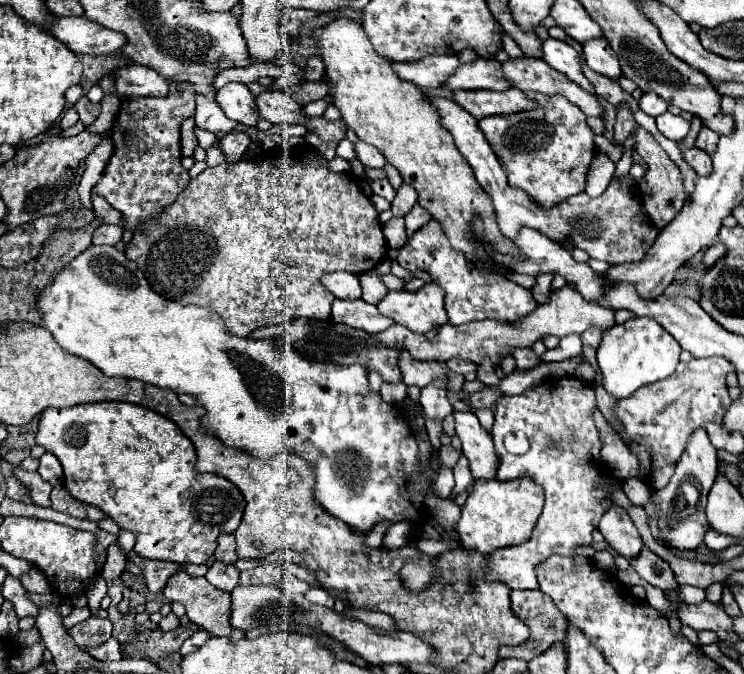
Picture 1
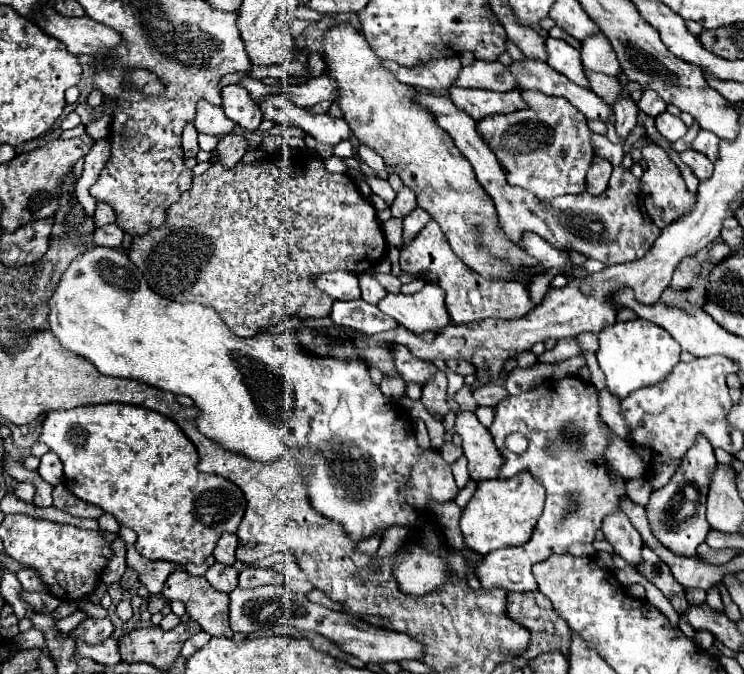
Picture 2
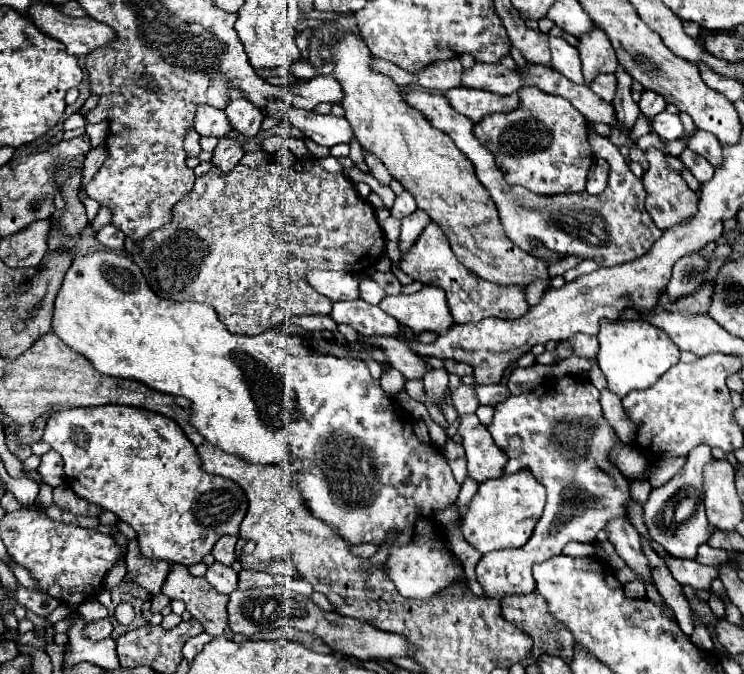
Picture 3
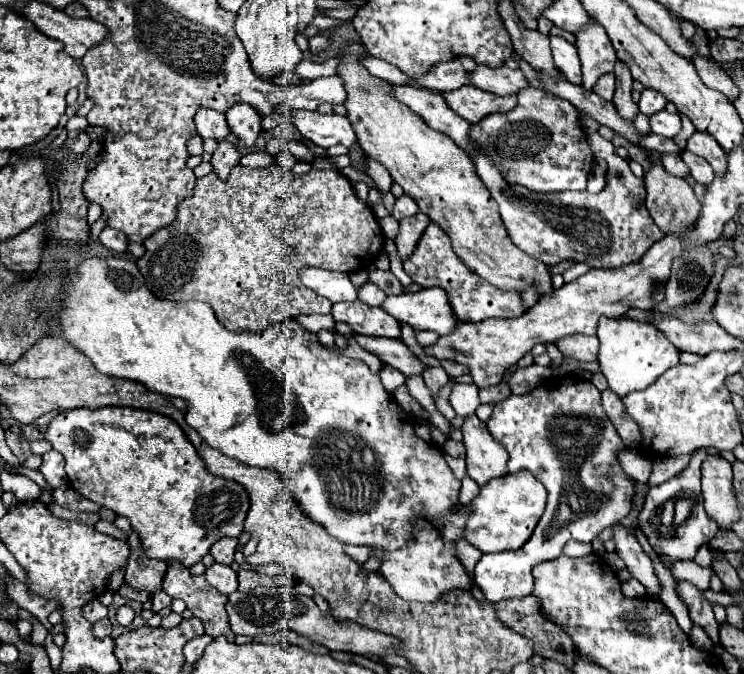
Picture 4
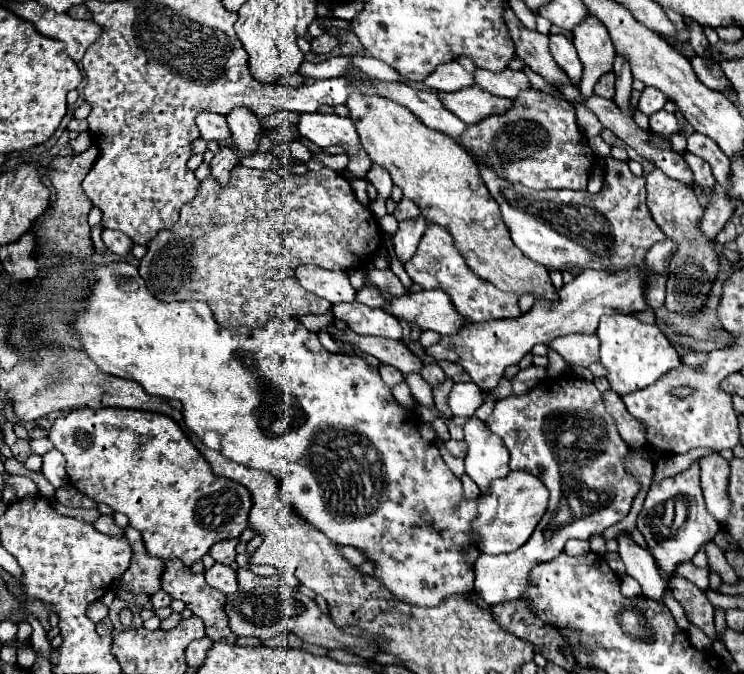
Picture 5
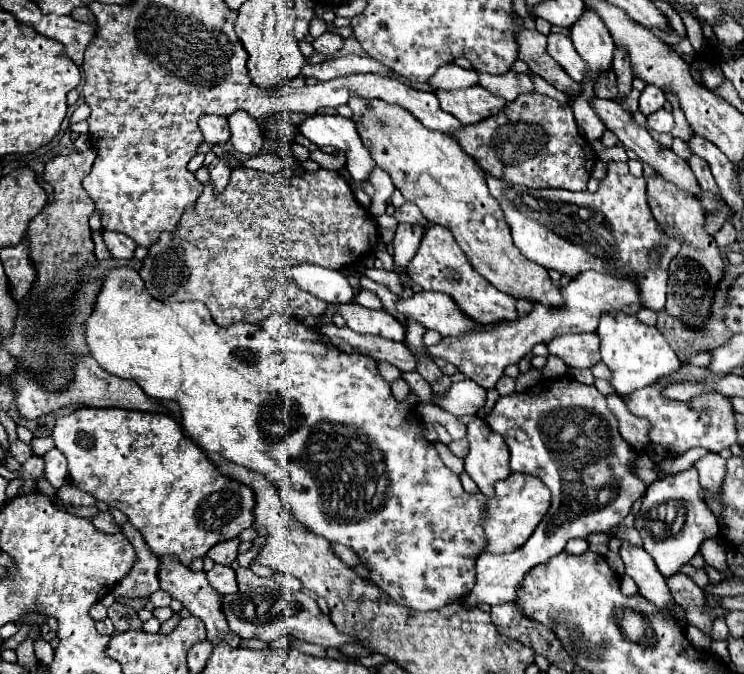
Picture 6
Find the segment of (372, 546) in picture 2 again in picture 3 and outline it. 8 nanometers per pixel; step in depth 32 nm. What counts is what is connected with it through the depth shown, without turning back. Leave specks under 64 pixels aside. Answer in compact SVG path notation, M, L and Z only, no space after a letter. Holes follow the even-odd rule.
M358 544L358 546L350 546L350 552L354 556L360 556L360 558L370 558L376 554L376 544Z

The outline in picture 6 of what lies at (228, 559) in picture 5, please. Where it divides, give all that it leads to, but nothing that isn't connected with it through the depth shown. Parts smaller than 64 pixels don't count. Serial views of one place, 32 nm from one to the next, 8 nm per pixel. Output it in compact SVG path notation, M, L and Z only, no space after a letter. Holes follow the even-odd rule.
M226 540L226 542L220 542L216 546L212 546L208 550L208 558L212 558L216 564L232 564L238 556L238 546L240 546L240 540Z

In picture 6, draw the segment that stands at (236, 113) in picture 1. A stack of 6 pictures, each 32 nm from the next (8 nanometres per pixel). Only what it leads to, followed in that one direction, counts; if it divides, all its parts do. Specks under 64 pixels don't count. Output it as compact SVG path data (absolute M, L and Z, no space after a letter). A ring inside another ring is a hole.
M234 112L230 118L230 132L232 132L232 146L236 152L240 154L246 154L246 156L254 156L262 150L262 142L264 142L264 136L262 136L262 130L260 130L260 124L258 120L254 120L252 116L248 116L246 112Z

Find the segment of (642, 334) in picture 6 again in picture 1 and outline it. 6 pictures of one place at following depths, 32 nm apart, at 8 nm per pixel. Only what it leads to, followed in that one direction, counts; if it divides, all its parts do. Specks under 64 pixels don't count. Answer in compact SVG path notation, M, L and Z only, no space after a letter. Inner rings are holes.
M635 317L623 324L615 324L604 331L596 351L598 366L604 374L604 388L618 400L628 398L640 386L668 378L680 362L681 351L678 342L650 318Z

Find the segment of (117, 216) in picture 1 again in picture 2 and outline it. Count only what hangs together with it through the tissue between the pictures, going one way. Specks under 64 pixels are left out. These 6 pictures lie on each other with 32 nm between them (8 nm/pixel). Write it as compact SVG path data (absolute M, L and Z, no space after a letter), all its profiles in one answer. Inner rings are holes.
M98 202L96 214L94 214L94 226L98 228L98 226L104 226L104 224L110 224L110 222L114 222L114 218L116 218L114 210L112 210L108 204Z

